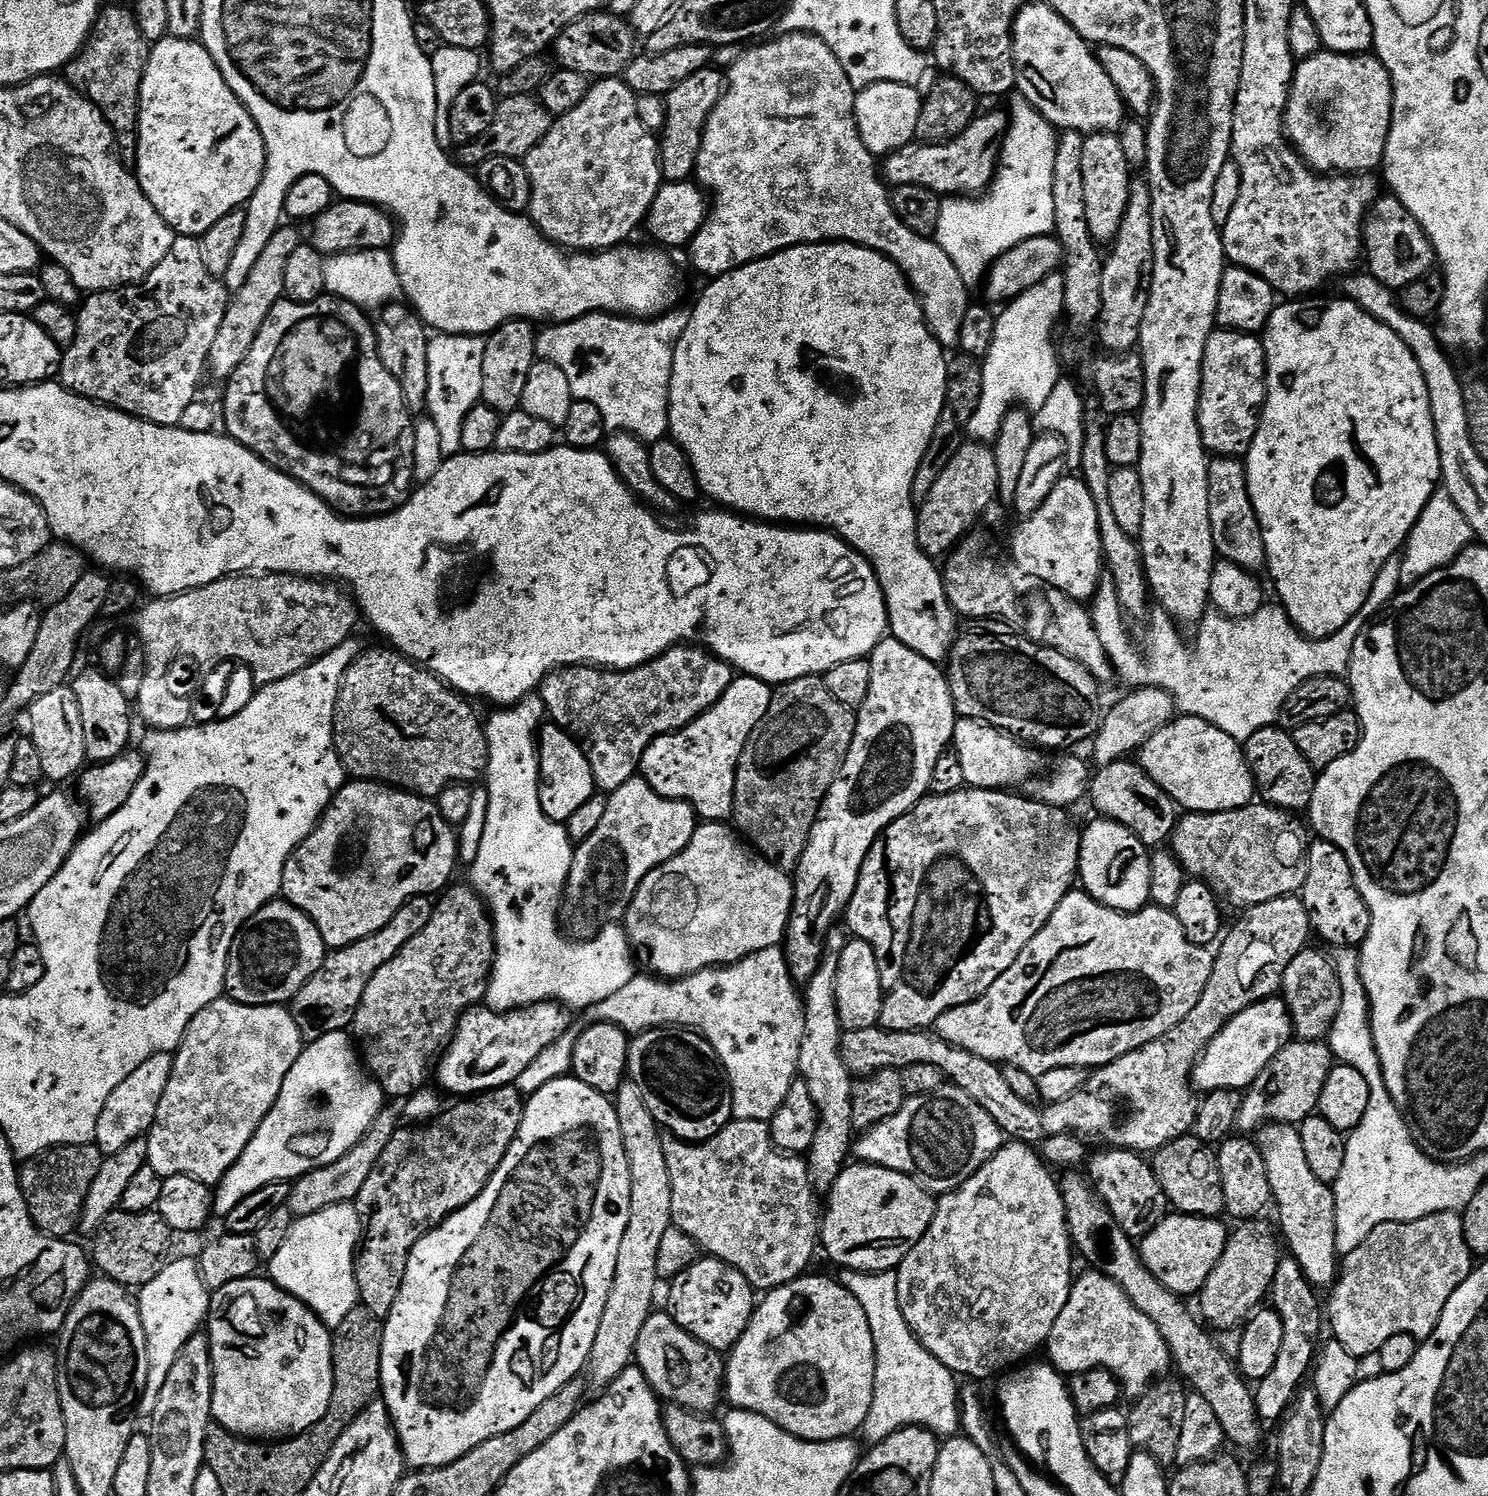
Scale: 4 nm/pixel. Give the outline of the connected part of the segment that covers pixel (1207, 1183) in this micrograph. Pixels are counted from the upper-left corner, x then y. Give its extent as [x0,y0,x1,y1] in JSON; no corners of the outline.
[1151,1134,1224,1217]

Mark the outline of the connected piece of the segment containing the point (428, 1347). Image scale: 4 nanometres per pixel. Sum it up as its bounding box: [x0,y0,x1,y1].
[379,1074,630,1470]

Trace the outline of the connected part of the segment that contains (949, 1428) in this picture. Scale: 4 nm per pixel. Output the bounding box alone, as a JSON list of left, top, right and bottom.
[838,1271,960,1445]

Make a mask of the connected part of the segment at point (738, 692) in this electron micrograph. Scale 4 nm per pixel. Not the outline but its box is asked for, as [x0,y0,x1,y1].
[638,675,774,822]

